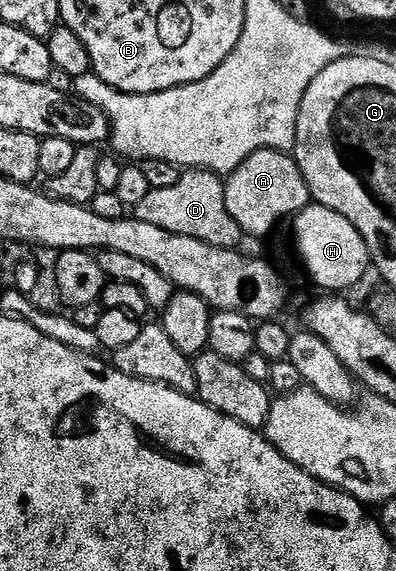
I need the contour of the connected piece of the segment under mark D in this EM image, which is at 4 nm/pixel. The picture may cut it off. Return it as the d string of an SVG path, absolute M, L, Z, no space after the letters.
M205 168L184 171L175 185L165 186L165 190L153 188L149 194L145 194L145 198L141 198L141 202L134 205L134 219L149 222L149 226L161 226L161 230L169 230L169 234L185 234L218 248L238 249L239 243L245 240L245 233L240 230L233 214L229 214L229 206L225 204L224 183L224 177L220 173L208 172Z

